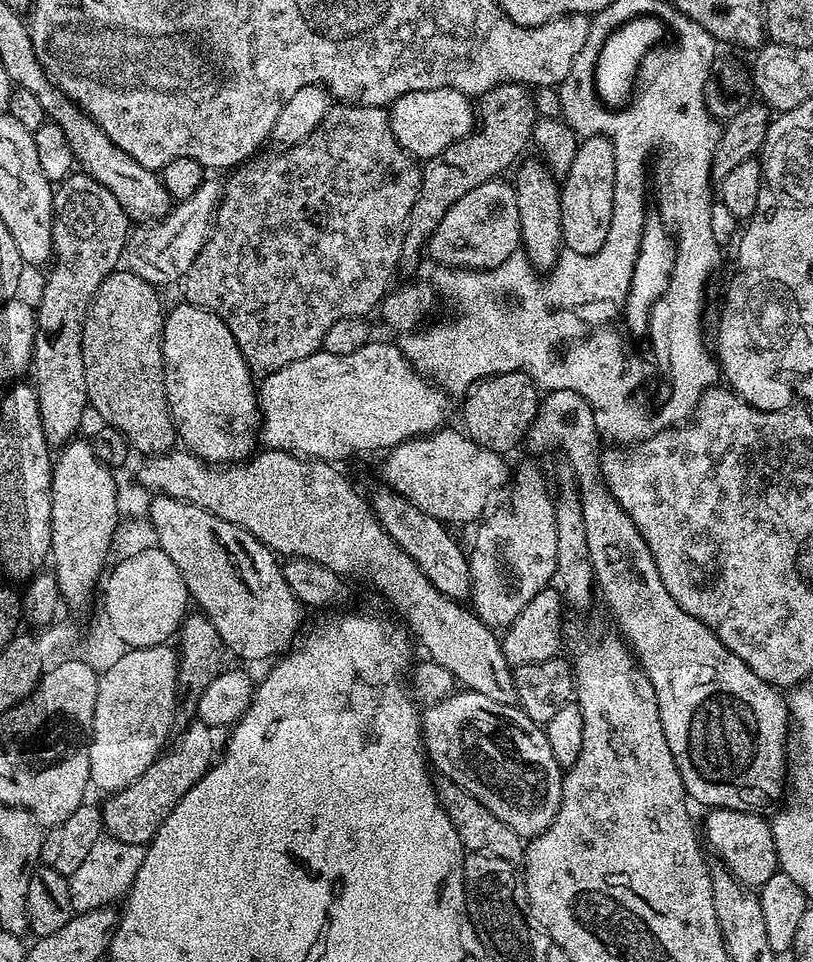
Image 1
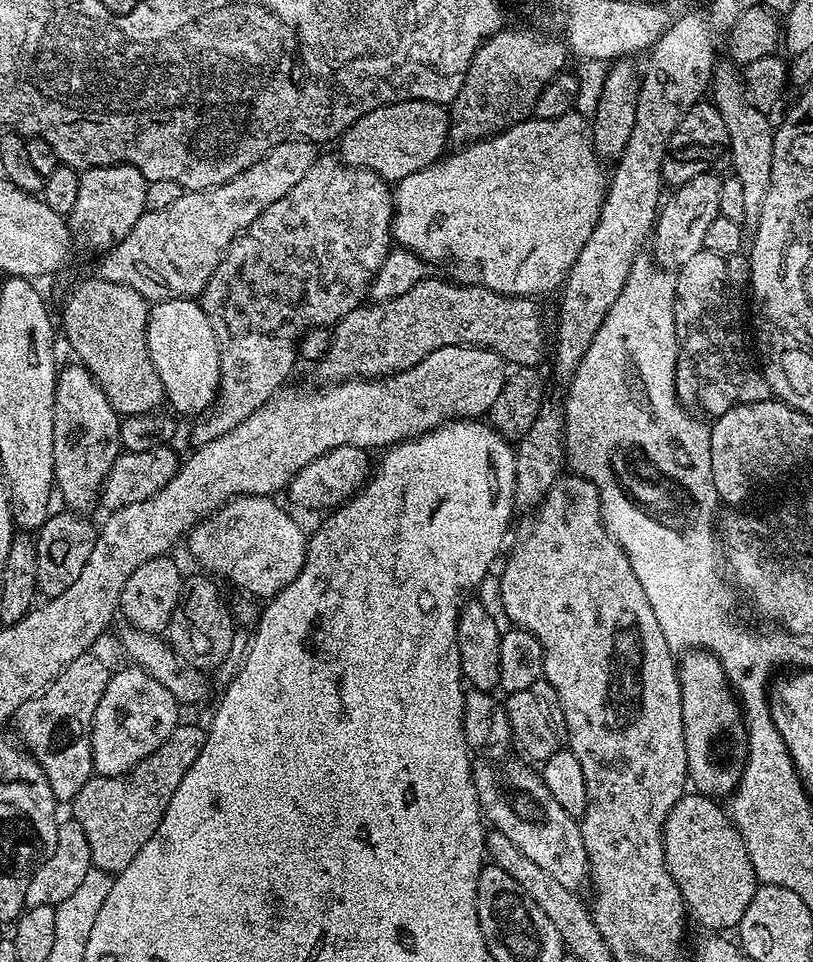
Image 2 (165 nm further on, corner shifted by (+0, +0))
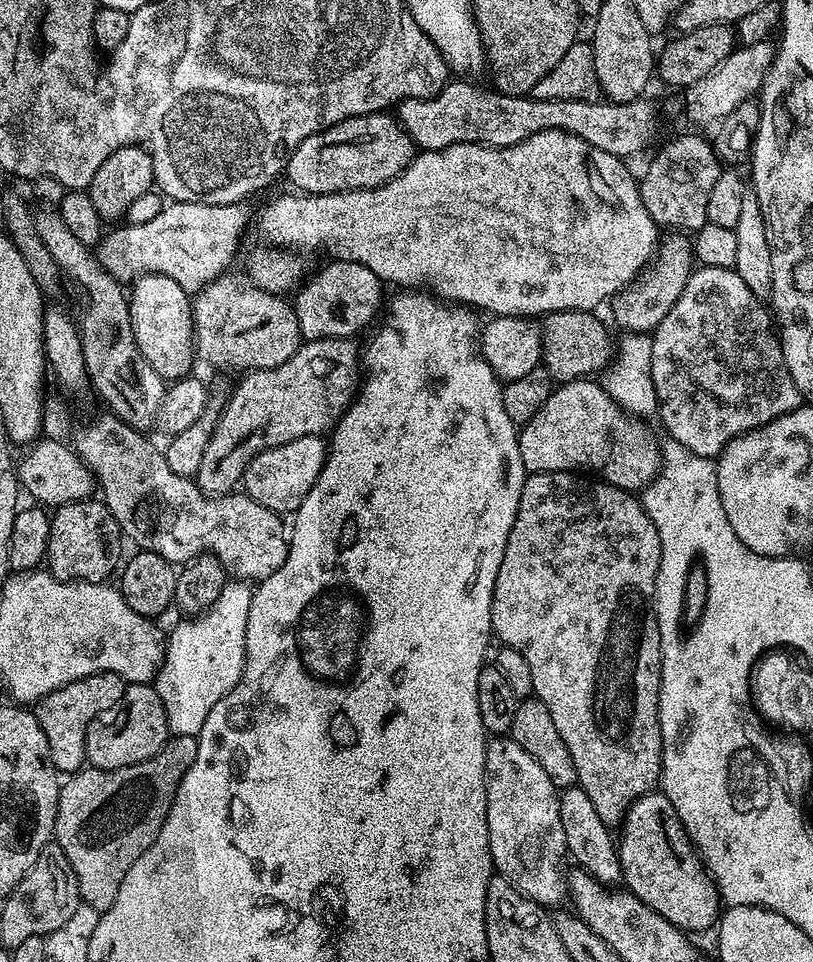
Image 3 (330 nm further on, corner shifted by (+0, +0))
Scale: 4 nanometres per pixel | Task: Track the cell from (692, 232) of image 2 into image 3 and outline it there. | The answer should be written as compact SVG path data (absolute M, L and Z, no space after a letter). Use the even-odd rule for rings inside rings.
M668 234L659 241L654 267L645 270L610 301L612 316L624 327L625 333L651 333L670 314L670 306L678 302L686 282L694 271L693 241L684 234Z

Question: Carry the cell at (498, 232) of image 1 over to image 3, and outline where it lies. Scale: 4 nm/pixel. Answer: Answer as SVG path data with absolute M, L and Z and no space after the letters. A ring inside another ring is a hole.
M333 259L328 263L332 264L326 265L313 276L311 273L295 293L294 307L298 314L300 335L305 341L320 340L323 336L355 337L355 332L362 331L376 315L381 315L386 300L385 281L380 280L374 270L353 260Z

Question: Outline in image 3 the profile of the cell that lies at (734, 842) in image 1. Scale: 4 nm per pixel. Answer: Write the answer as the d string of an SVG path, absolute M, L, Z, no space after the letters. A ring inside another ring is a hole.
M653 790L638 798L624 815L620 830L621 832L618 832L620 870L623 883L631 892L646 906L662 914L662 918L666 918L675 928L683 928L689 934L704 932L708 927L711 929L722 915L720 893L716 891L716 883L708 875L708 869L704 867L699 852L692 847L688 831L682 826L674 806L670 806L670 798L666 798L659 790Z

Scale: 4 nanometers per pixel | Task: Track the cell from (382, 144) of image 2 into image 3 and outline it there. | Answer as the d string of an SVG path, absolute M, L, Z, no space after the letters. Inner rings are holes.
M372 112L369 116L355 116L349 120L338 122L325 128L323 132L306 138L288 155L286 177L293 184L293 189L313 196L325 196L331 192L349 192L359 188L377 188L392 180L412 161L418 149L410 138L410 134L400 124L395 115L384 112Z

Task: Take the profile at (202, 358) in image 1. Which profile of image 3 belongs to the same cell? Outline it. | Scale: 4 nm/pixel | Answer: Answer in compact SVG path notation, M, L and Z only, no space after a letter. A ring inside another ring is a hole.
M148 272L140 276L131 285L127 293L128 309L130 310L130 326L134 330L134 342L138 342L138 350L142 350L142 358L150 362L150 366L165 382L181 380L193 371L194 345L192 342L192 300L190 293L182 290L174 278L166 278L166 274Z

